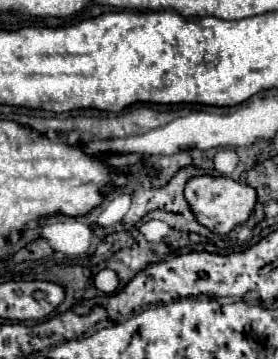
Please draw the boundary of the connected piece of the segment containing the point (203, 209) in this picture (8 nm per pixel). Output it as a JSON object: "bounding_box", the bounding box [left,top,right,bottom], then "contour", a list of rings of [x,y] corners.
{"bounding_box":[185,177,257,235],"contour":[[[195,177],[189,179],[185,185],[185,199],[191,205],[191,211],[195,215],[195,219],[205,225],[207,229],[227,235],[235,225],[245,223],[257,203],[257,193],[253,191],[253,187],[243,185],[239,181],[233,181],[229,177]]]}

